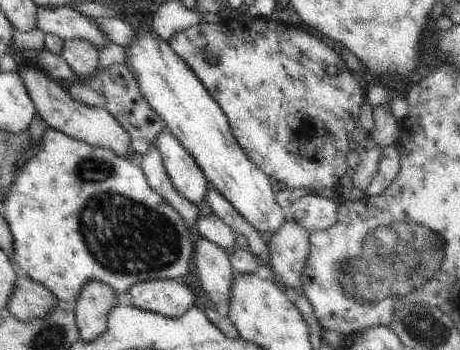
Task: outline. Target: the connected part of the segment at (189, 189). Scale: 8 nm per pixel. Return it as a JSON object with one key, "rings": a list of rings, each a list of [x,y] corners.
{"rings":[[[167,130],[157,135],[156,147],[160,151],[164,168],[174,189],[184,199],[199,207],[204,200],[209,182],[192,155]]]}

